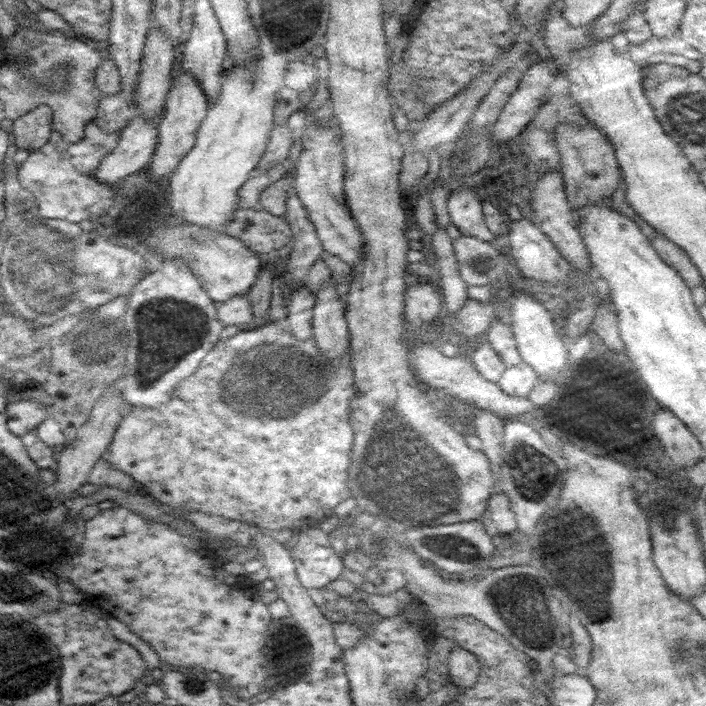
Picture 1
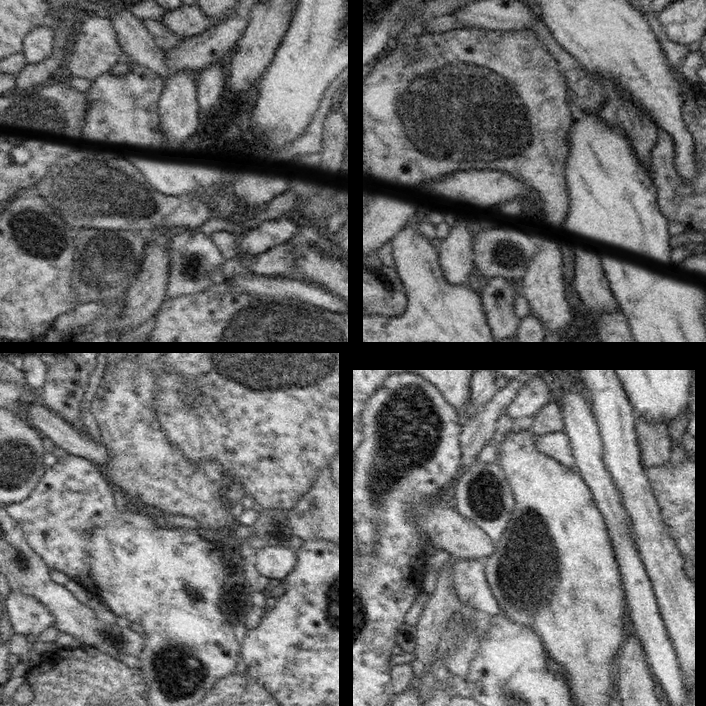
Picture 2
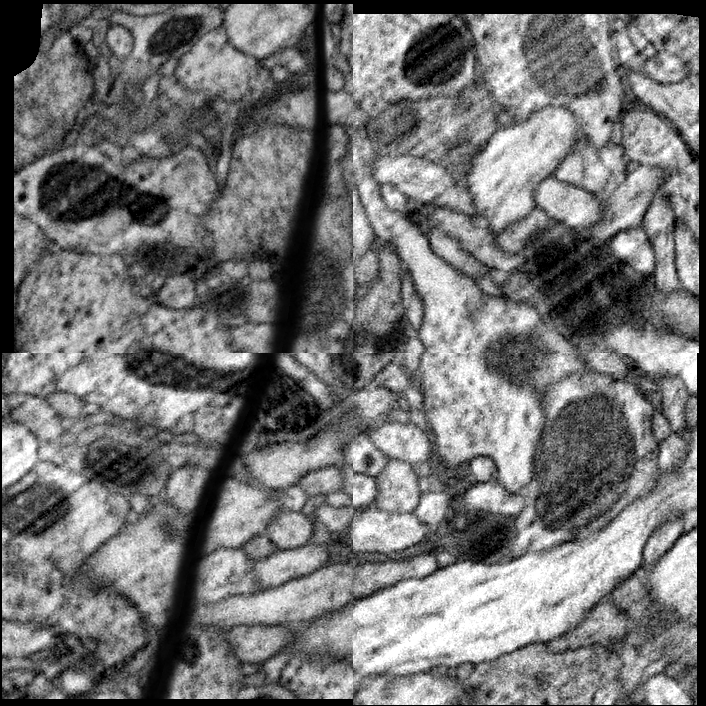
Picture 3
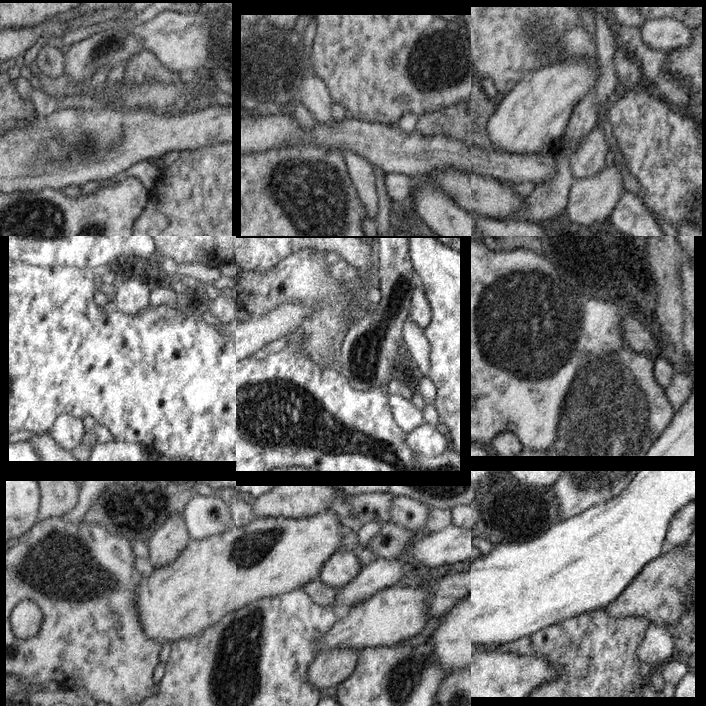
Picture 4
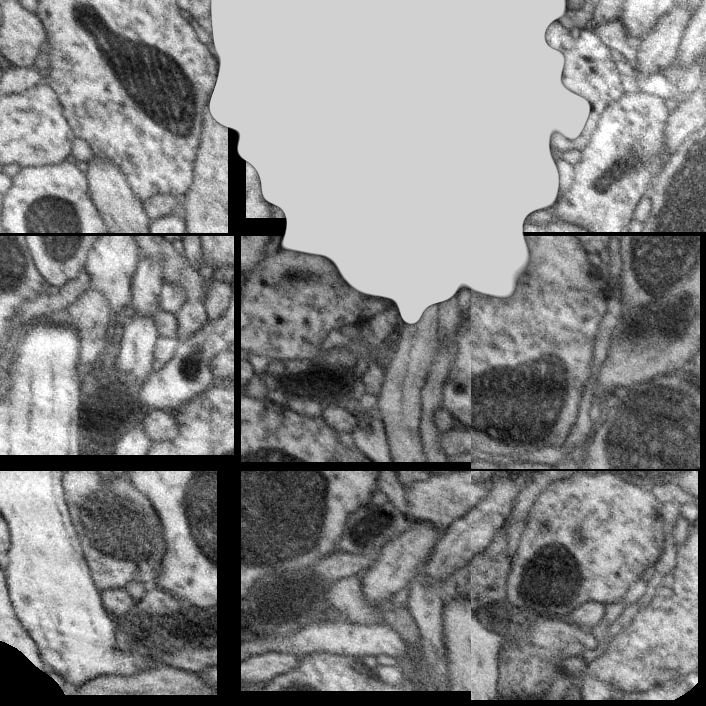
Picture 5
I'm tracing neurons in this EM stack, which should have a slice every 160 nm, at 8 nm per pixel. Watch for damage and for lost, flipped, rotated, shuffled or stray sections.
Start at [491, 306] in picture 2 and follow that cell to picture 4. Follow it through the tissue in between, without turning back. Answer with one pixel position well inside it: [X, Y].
[405, 512]

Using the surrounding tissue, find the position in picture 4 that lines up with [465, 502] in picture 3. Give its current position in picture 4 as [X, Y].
[487, 482]

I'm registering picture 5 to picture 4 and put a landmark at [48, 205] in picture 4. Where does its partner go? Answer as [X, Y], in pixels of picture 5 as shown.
[653, 175]

